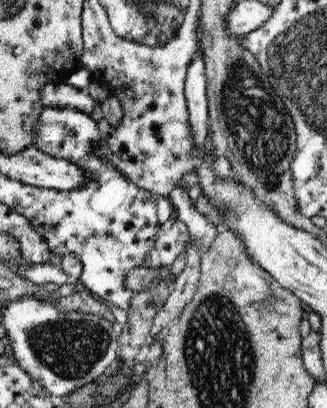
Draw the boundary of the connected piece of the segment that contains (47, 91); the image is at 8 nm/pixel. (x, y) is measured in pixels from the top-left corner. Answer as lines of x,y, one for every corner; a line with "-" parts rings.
66,81
58,84
46,83
40,89
40,100
44,107
71,107
88,113
88,115
97,109
97,102
89,96
86,89
82,90

